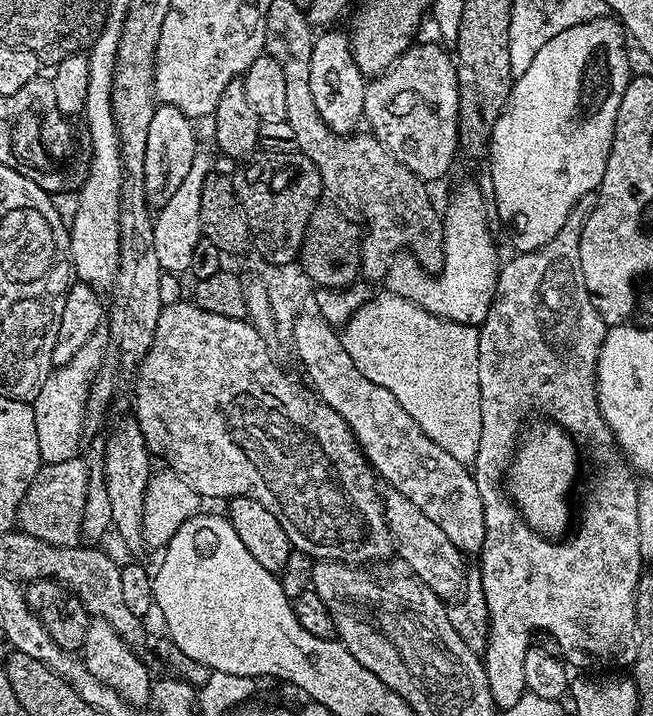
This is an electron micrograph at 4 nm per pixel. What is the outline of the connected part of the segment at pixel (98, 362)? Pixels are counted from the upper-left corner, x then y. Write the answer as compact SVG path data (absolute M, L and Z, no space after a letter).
M97 334L91 336L70 358L70 362L61 364L46 378L46 382L38 390L36 399L31 401L34 410L34 426L38 430L38 450L44 464L57 464L77 459L76 452L82 445L84 434L84 411L88 405L88 391L92 379L106 358L105 337Z

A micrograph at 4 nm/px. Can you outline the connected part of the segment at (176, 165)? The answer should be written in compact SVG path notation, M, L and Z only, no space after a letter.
M160 104L150 121L145 154L145 196L153 209L159 210L174 198L178 186L190 174L190 166L198 151L193 121L182 110L169 104Z

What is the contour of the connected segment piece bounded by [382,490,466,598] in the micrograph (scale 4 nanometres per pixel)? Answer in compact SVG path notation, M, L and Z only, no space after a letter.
M388 490L383 493L382 499L384 520L388 524L388 533L392 536L395 555L400 555L408 563L407 571L417 576L426 586L430 586L436 596L455 597L466 584L465 557L460 549L454 546L454 542L450 542L450 538L446 538L446 533L437 524L430 522L430 518L422 514L422 510L418 510L418 506L414 506L414 502L410 502L410 498L400 492Z

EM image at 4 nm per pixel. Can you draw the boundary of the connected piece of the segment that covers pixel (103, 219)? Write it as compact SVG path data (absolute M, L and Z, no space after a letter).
M89 49L90 86L82 113L88 119L86 131L92 140L92 161L86 182L78 190L78 212L68 230L70 254L77 281L111 285L119 262L119 194L122 191L122 154L119 134L112 117L111 94L115 72L115 53Z

